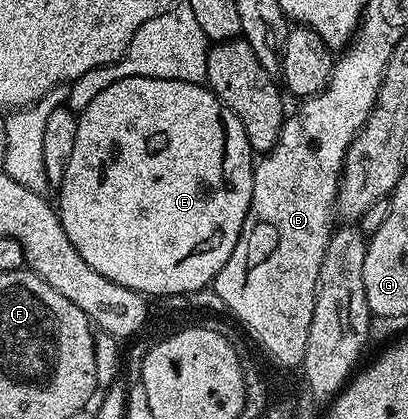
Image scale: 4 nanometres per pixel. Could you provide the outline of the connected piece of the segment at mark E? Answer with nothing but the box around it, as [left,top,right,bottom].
[57,77,255,297]

